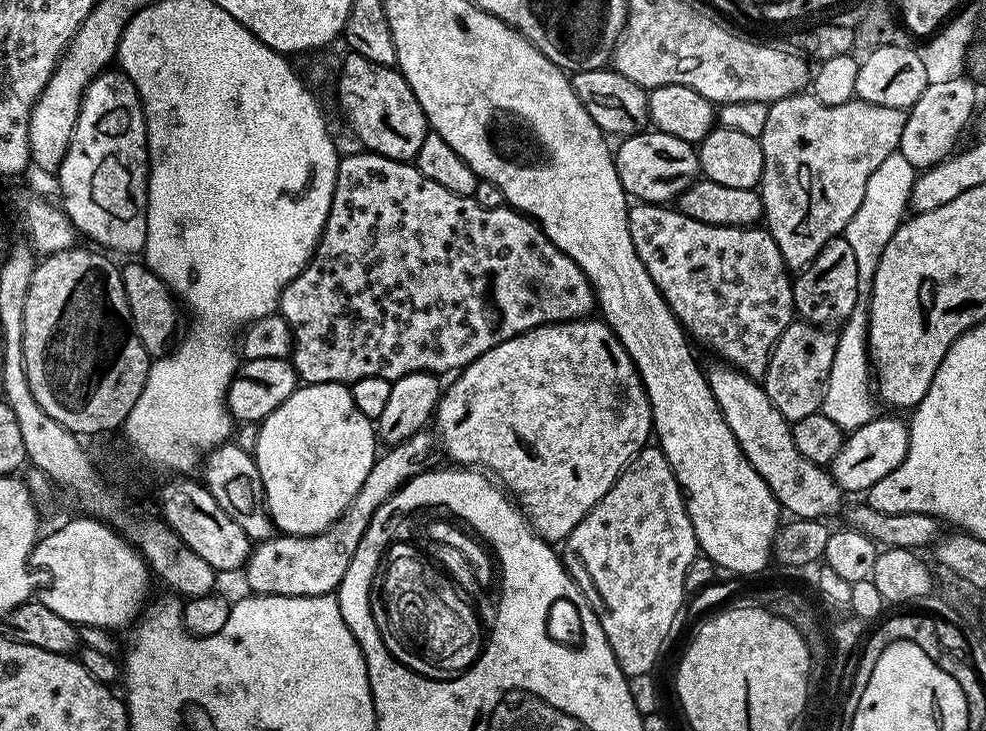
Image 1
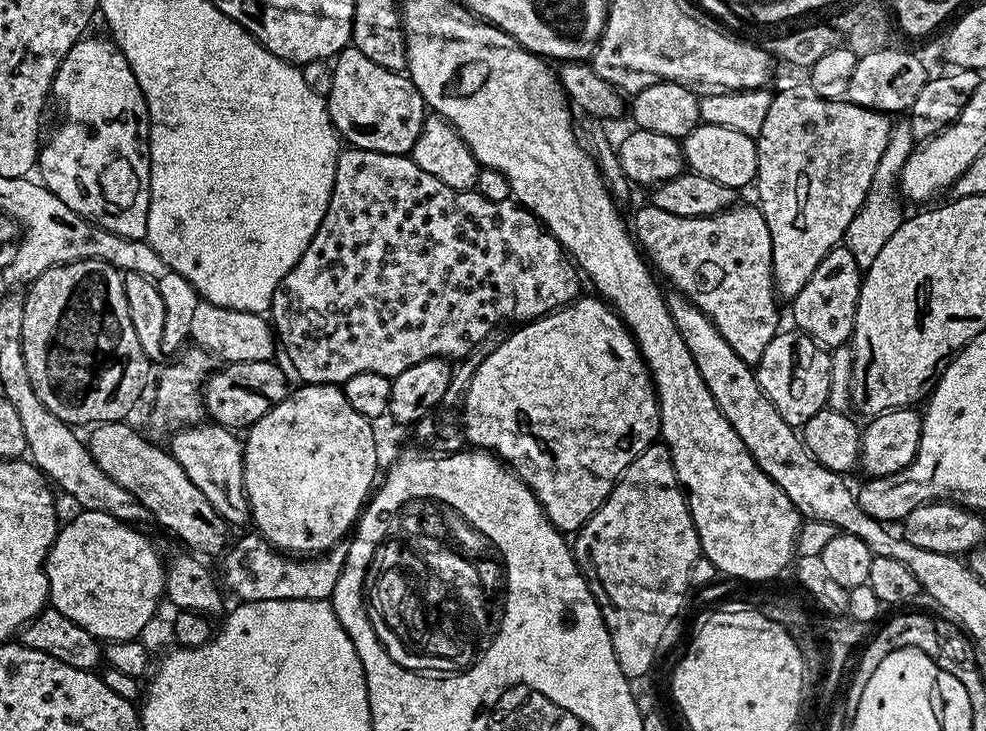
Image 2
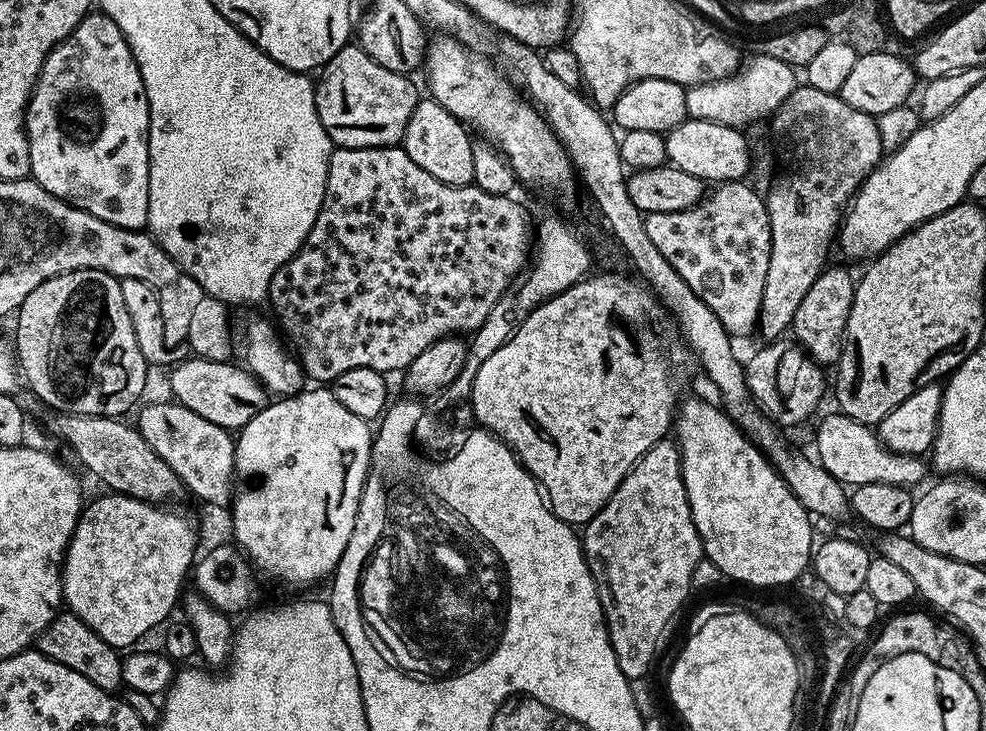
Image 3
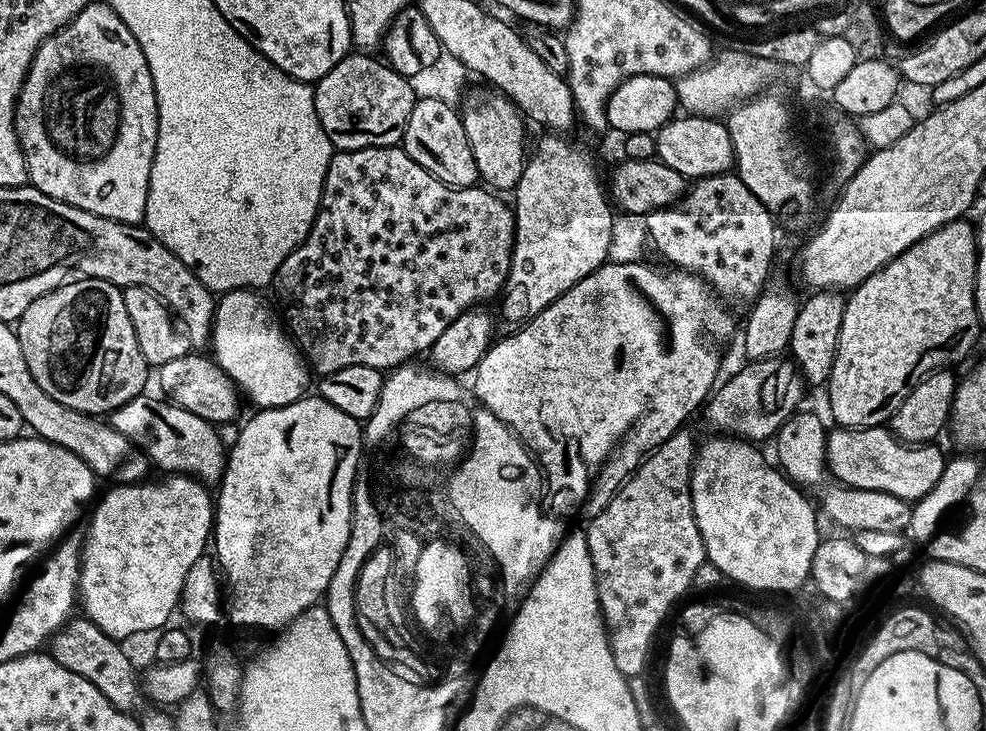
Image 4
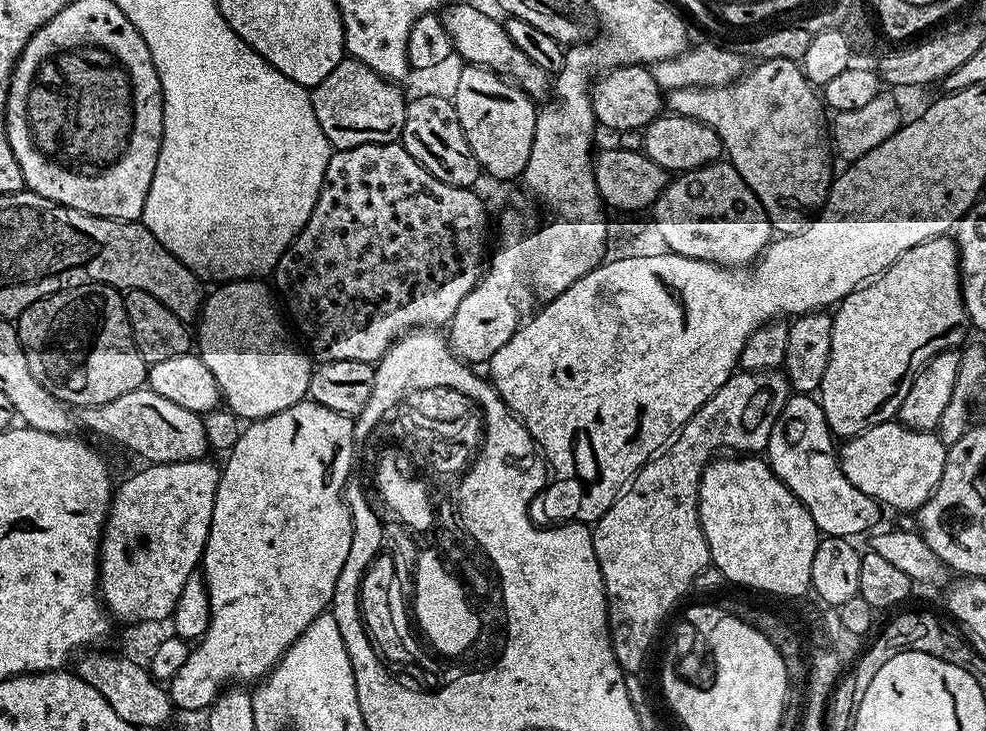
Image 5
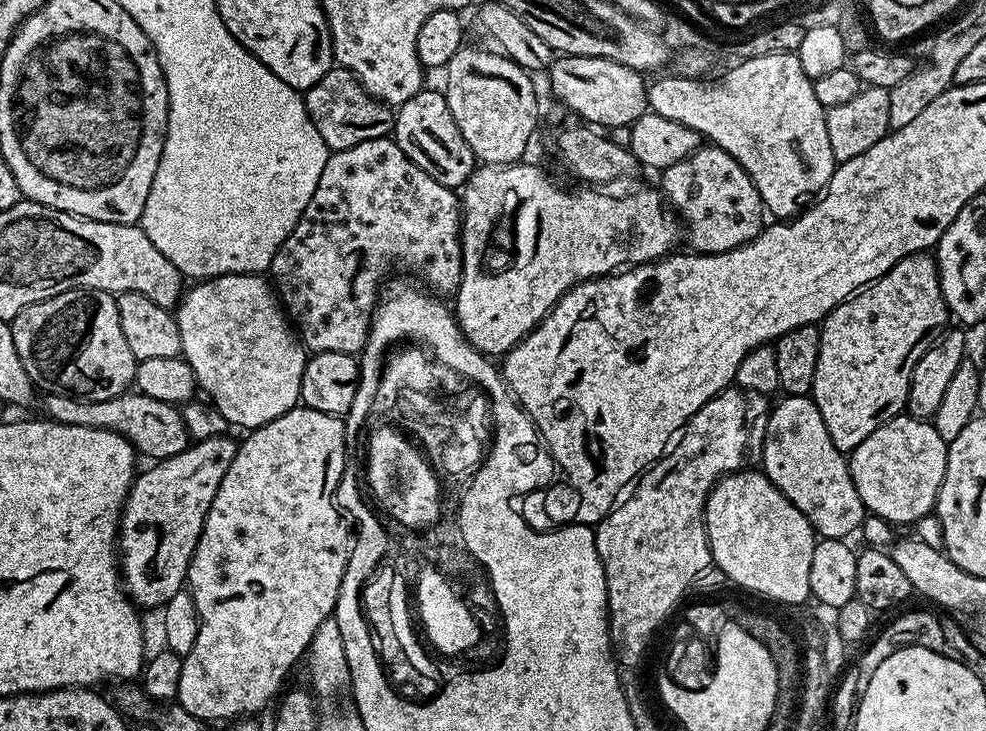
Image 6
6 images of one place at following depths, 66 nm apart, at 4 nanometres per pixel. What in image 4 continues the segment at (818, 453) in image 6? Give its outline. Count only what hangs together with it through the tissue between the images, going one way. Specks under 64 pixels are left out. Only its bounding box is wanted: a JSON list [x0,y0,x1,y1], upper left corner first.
[774,410,912,534]

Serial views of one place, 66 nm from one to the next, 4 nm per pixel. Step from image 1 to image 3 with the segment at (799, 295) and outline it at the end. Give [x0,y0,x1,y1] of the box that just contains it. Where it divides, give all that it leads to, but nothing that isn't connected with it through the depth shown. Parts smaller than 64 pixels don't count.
[791,267,856,365]

